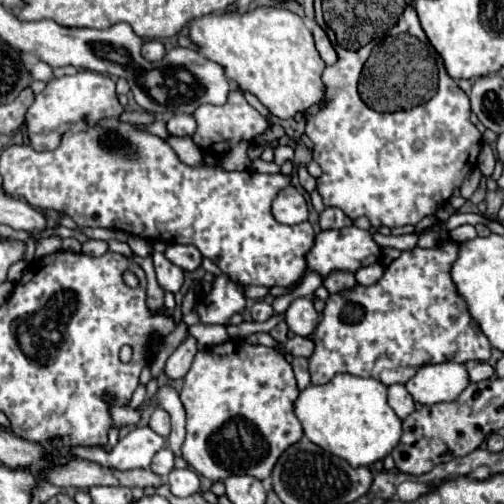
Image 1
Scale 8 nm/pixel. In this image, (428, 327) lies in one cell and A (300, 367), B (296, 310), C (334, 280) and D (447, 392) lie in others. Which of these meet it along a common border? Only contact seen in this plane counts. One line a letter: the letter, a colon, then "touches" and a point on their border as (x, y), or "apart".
A: touches (309, 370)
B: touches (317, 326)
C: touches (344, 290)
D: touches (442, 362)

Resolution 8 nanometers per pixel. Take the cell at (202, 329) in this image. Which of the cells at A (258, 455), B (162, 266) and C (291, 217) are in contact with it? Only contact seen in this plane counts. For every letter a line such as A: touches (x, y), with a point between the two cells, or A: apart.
A: touches (216, 343)
B: apart
C: apart

